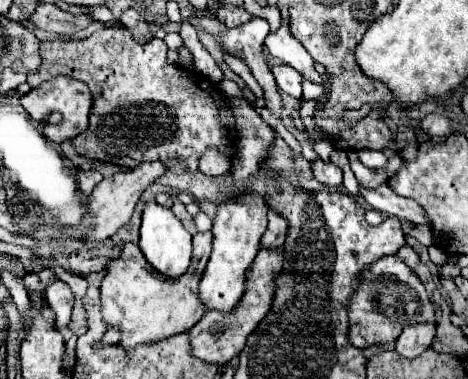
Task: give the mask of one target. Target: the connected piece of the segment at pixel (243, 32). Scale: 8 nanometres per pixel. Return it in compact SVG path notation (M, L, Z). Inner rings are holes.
M253 17L241 27L235 29L223 29L219 33L219 43L225 47L225 51L237 59L241 59L251 75L257 79L257 83L263 89L265 95L265 109L273 113L279 121L283 121L283 101L277 89L277 83L273 79L273 73L263 57L263 41L269 33L269 23L263 17Z

